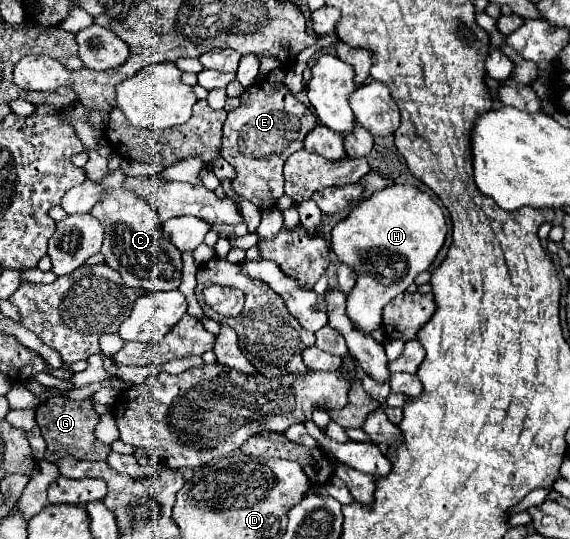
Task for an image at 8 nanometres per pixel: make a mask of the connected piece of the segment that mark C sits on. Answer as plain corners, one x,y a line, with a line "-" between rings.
109,170
99,182
105,188
103,198
91,208
91,214
101,222
105,230
105,240
101,246
101,254
105,256
105,264
117,270
125,282
125,286
135,286
143,290
177,290
181,284
181,252
161,234
161,222
157,212
141,200
131,190
125,190
125,174
121,170

